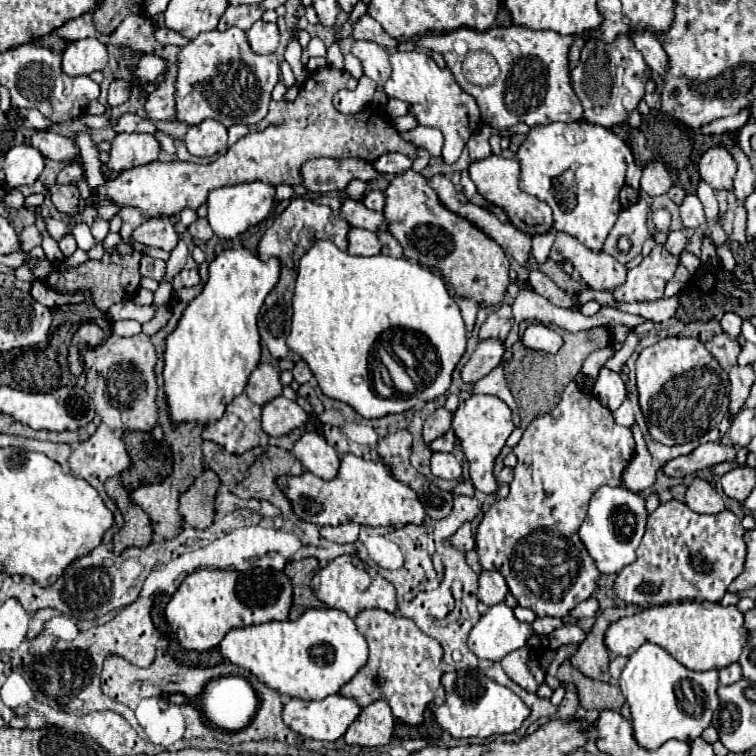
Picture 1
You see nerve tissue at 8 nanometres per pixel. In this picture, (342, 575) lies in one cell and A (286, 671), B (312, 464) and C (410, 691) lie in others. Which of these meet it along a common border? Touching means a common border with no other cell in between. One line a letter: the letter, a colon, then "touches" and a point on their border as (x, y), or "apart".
A: touches (341, 611)
B: apart
C: touches (377, 609)

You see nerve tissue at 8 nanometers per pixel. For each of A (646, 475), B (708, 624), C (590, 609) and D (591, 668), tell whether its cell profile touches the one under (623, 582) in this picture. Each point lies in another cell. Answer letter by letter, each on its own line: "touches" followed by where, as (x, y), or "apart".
A: apart
B: touches (681, 601)
C: apart
D: touches (635, 605)

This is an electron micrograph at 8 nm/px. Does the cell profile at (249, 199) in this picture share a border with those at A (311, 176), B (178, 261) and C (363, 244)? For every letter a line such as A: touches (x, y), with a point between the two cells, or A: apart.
A: apart
B: apart
C: apart

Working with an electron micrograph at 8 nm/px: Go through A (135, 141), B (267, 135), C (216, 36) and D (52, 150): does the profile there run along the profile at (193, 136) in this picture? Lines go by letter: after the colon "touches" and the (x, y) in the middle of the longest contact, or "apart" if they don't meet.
A: apart
B: touches (221, 152)
C: touches (211, 119)
D: apart

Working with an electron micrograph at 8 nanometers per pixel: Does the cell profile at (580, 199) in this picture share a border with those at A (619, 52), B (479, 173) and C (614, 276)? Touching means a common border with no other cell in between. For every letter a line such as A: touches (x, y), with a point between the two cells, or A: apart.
A: touches (596, 124)
B: touches (533, 195)
C: touches (579, 240)

